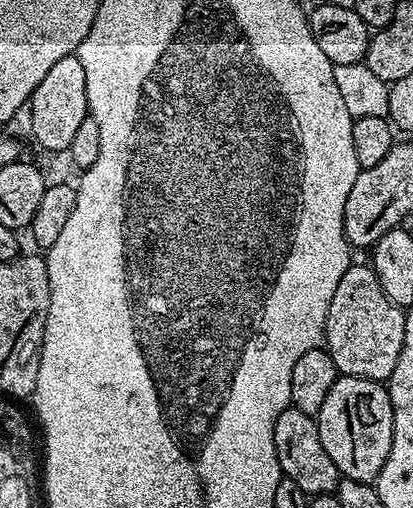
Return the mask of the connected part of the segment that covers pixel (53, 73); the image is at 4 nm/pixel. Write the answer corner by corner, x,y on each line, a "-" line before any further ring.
77,55
65,56
52,66
52,70
48,70
48,74
44,74
44,78
40,78
40,86
36,86
30,95
30,132
40,147
50,152
65,153
89,111
84,66
80,66

